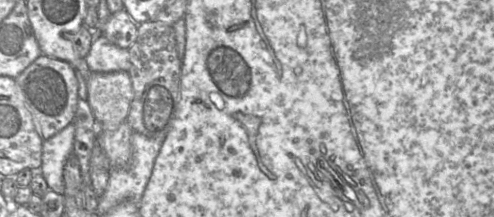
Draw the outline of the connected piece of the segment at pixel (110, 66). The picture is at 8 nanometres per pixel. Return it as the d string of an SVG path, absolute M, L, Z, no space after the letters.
M103 35L95 36L85 60L92 72L129 72L130 69L129 50L114 45Z

